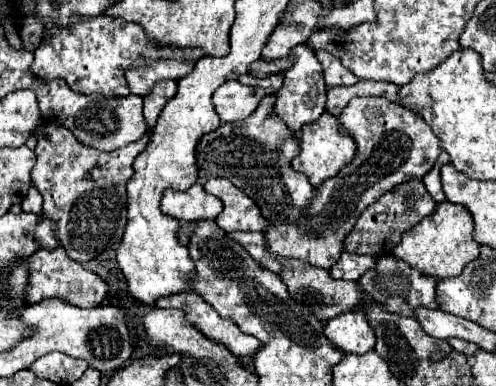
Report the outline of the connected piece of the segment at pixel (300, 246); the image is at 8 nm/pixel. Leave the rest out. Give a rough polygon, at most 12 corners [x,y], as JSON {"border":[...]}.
{"border":[[386,97],[338,119],[358,145],[316,189],[312,221],[268,229],[272,253],[330,269],[372,201],[424,177],[432,127]]}

